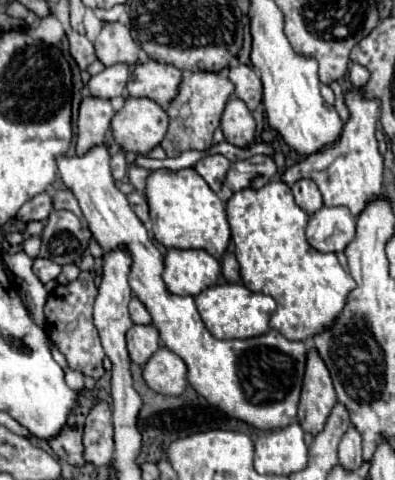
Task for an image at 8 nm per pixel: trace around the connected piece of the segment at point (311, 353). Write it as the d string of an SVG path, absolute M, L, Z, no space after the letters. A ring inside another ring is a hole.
M313 349L307 351L307 369L303 379L303 391L301 391L301 405L299 405L299 425L303 431L319 433L329 417L331 407L337 403L337 395L333 389L331 375L319 357L319 353Z

